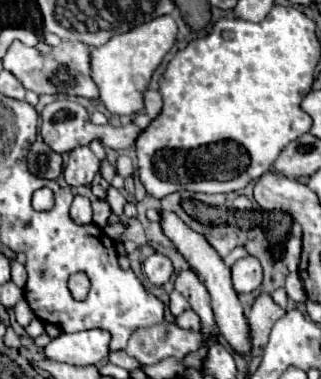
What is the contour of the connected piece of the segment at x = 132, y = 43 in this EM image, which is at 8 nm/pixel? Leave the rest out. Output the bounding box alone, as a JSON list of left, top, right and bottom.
[91,16,177,116]

